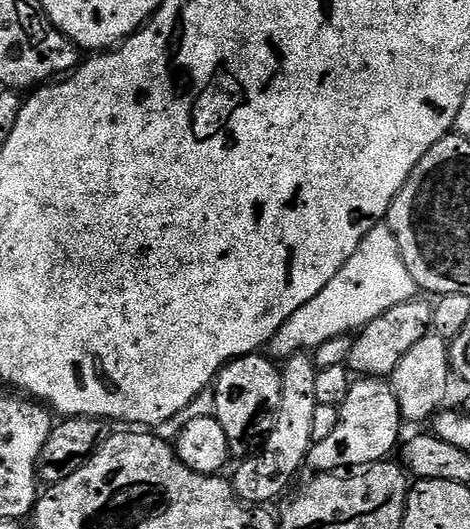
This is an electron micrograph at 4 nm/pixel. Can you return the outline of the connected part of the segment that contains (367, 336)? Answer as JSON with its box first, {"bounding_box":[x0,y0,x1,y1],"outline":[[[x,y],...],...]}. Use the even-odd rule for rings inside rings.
{"bounding_box":[347,296,434,379],"outline":[[[418,296],[403,304],[395,304],[395,308],[387,308],[383,316],[375,316],[371,324],[361,327],[359,333],[353,338],[351,356],[347,363],[354,375],[362,378],[384,379],[393,375],[399,360],[403,360],[403,356],[407,356],[407,352],[415,343],[423,340],[423,336],[430,333],[434,303],[424,302],[423,298]]]}

